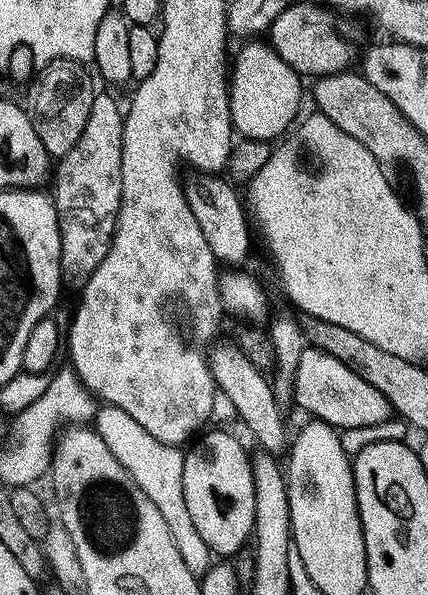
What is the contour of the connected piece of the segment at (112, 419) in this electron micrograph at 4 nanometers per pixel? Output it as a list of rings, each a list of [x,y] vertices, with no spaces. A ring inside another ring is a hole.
[[[103,404],[96,411],[93,427],[99,436],[109,446],[113,458],[125,466],[125,470],[149,494],[153,506],[161,510],[161,518],[165,518],[165,526],[169,526],[169,534],[173,534],[173,542],[177,542],[177,550],[181,550],[181,558],[185,558],[185,566],[196,574],[202,574],[211,567],[213,553],[211,547],[201,538],[197,526],[193,526],[193,518],[189,515],[189,509],[185,507],[185,490],[183,489],[183,457],[182,447],[157,442],[145,426],[133,422],[125,410],[121,410],[112,404]]]

